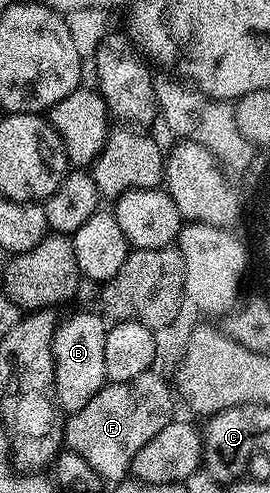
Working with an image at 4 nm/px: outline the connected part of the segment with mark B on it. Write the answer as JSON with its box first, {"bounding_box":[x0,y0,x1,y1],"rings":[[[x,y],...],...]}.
{"bounding_box":[53,313,107,415],"rings":[[[73,313],[66,321],[64,318],[53,333],[57,404],[69,415],[86,407],[91,397],[107,384],[103,371],[103,339],[107,325],[102,314],[97,313]]]}

